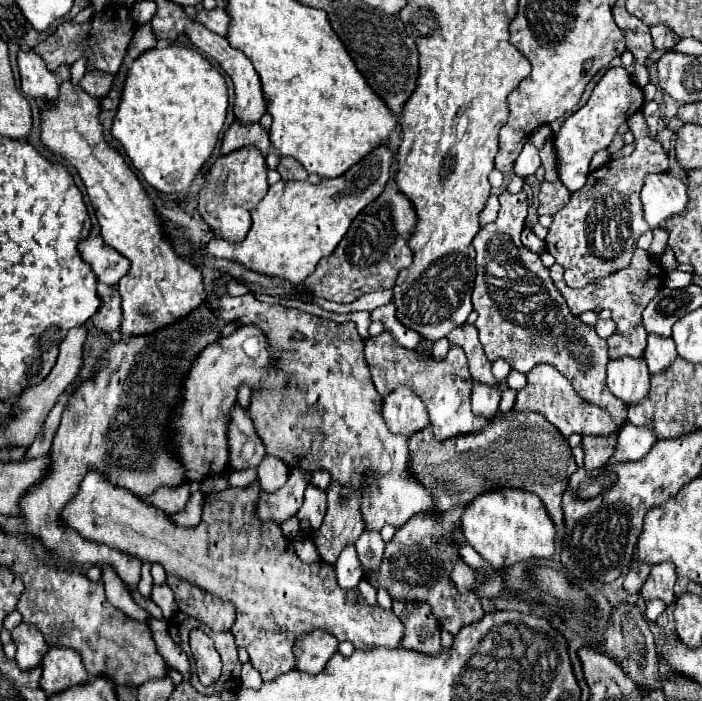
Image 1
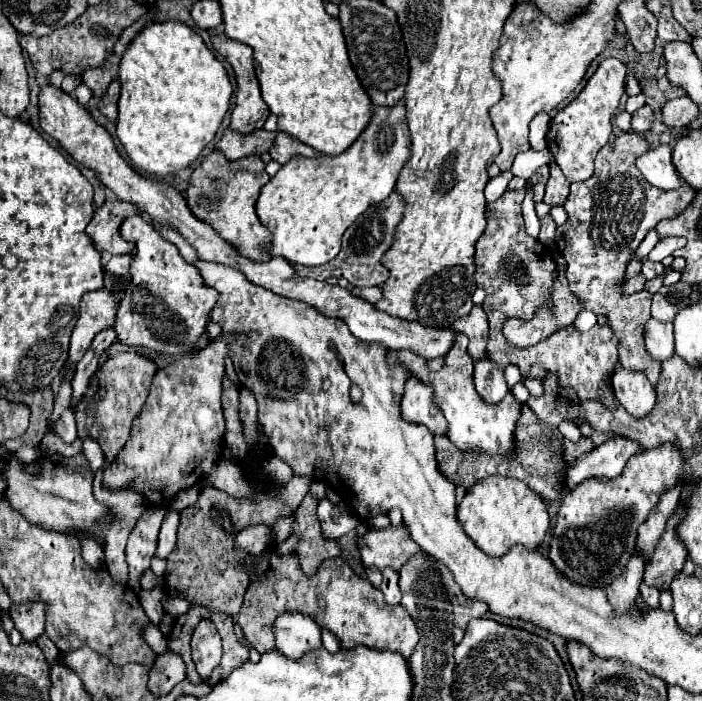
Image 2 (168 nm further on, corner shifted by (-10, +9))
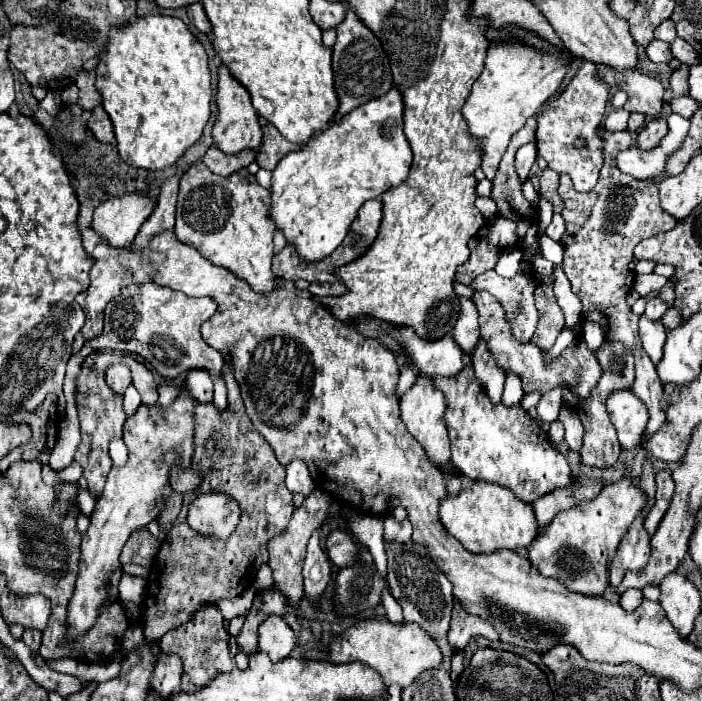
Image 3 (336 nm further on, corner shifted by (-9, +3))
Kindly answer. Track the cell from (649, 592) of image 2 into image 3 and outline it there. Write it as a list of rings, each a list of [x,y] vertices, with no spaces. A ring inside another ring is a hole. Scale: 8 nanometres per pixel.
[[[626,589],[620,597],[620,605],[626,607],[626,611],[634,611],[642,603],[642,591],[640,589]]]

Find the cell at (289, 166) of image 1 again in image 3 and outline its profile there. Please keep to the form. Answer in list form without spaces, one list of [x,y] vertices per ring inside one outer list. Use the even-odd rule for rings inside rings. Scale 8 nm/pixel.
[[[266,125],[264,127],[264,137],[262,137],[262,147],[258,151],[258,157],[256,157],[256,163],[264,169],[274,169],[278,165],[278,161],[288,155],[290,151],[298,151],[300,147],[286,141],[282,137],[282,133],[274,127],[274,125]]]

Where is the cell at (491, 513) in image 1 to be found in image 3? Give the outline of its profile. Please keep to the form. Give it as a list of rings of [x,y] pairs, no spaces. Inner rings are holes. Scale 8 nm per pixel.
[[[474,481],[456,497],[446,497],[440,505],[440,521],[470,553],[494,553],[500,549],[522,551],[538,537],[538,521],[532,505],[518,499],[510,489],[490,481]]]

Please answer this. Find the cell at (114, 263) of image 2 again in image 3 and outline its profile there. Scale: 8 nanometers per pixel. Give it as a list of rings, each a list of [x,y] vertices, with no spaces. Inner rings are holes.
[[[180,175],[168,179],[164,185],[162,185],[162,193],[158,197],[158,203],[156,203],[156,209],[154,213],[142,223],[136,239],[132,241],[132,249],[134,251],[140,251],[144,249],[146,245],[150,245],[150,239],[162,231],[174,231],[174,207],[176,207],[176,195],[178,195],[178,181],[180,181]]]

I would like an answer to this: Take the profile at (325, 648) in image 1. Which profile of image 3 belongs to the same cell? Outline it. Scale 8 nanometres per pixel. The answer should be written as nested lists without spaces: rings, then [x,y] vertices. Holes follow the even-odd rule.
[[[270,615],[260,627],[258,639],[260,651],[264,651],[272,661],[286,659],[298,645],[296,631],[278,615]]]

